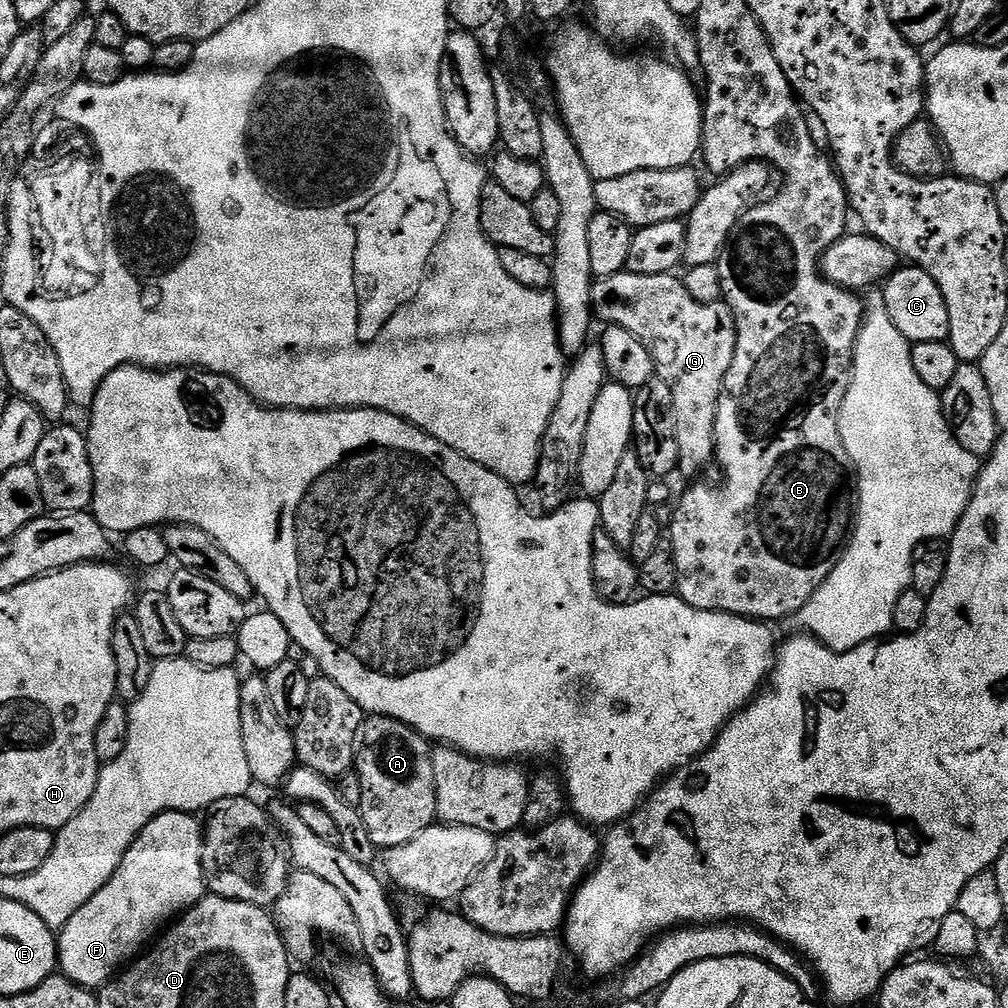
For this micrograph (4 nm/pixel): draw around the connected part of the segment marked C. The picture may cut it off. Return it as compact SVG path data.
M900 266L884 281L882 295L886 314L890 314L890 322L898 326L898 334L902 334L915 346L917 344L942 344L950 334L950 313L946 310L946 298L942 290L938 290L938 282L926 274L926 270L915 266Z

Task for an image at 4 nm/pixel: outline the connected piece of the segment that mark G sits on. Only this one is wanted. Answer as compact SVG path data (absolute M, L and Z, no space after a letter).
M627 270L592 285L592 310L597 321L625 328L646 346L656 364L655 375L670 386L674 422L678 426L679 475L696 476L716 454L716 411L722 382L736 349L736 316L730 306L703 304L690 298L679 275L634 274Z

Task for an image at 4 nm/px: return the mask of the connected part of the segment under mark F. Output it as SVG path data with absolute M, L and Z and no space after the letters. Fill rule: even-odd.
M163 812L162 815L155 816L142 830L142 834L136 836L130 850L126 850L110 882L106 882L106 886L102 886L102 890L98 890L98 894L94 894L94 898L90 898L90 902L86 902L86 906L82 906L82 910L78 910L78 914L74 914L74 918L70 918L70 922L66 922L66 926L59 929L59 971L83 988L89 990L103 988L169 921L204 899L206 885L202 870L203 849L204 830L201 821L193 813Z

